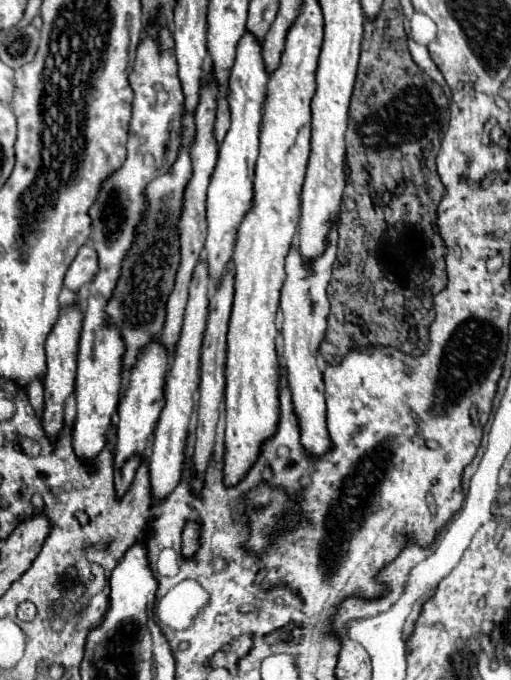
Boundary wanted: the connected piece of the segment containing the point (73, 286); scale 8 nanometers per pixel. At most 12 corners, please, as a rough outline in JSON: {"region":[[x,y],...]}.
{"region":[[80,247],[64,287],[80,291],[98,269],[96,251]]}

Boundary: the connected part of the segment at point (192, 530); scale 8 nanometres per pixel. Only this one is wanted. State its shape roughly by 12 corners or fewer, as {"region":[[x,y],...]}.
{"region":[[188,521],[182,531],[182,557],[198,553],[202,525]]}

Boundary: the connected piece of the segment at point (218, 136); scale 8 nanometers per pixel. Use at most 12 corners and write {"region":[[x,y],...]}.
{"region":[[216,109],[214,139],[220,145],[230,125],[230,113]]}

